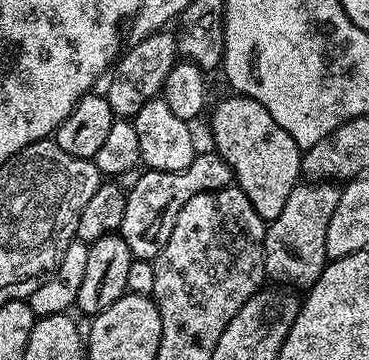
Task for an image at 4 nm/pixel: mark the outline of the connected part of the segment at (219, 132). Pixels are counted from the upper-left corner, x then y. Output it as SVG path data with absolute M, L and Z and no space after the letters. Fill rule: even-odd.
M230 95L211 113L211 141L214 152L229 163L234 184L253 203L253 211L261 215L264 223L270 223L281 215L289 191L301 181L301 150L299 145L251 97Z

